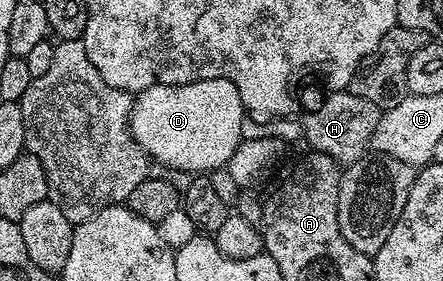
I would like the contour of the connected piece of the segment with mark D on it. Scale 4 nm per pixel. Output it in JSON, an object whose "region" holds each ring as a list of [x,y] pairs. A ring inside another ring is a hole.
{"region":[[[201,79],[184,85],[152,85],[133,96],[128,122],[130,135],[147,156],[157,166],[159,163],[174,171],[209,173],[225,168],[244,138],[240,89],[227,79]]]}

